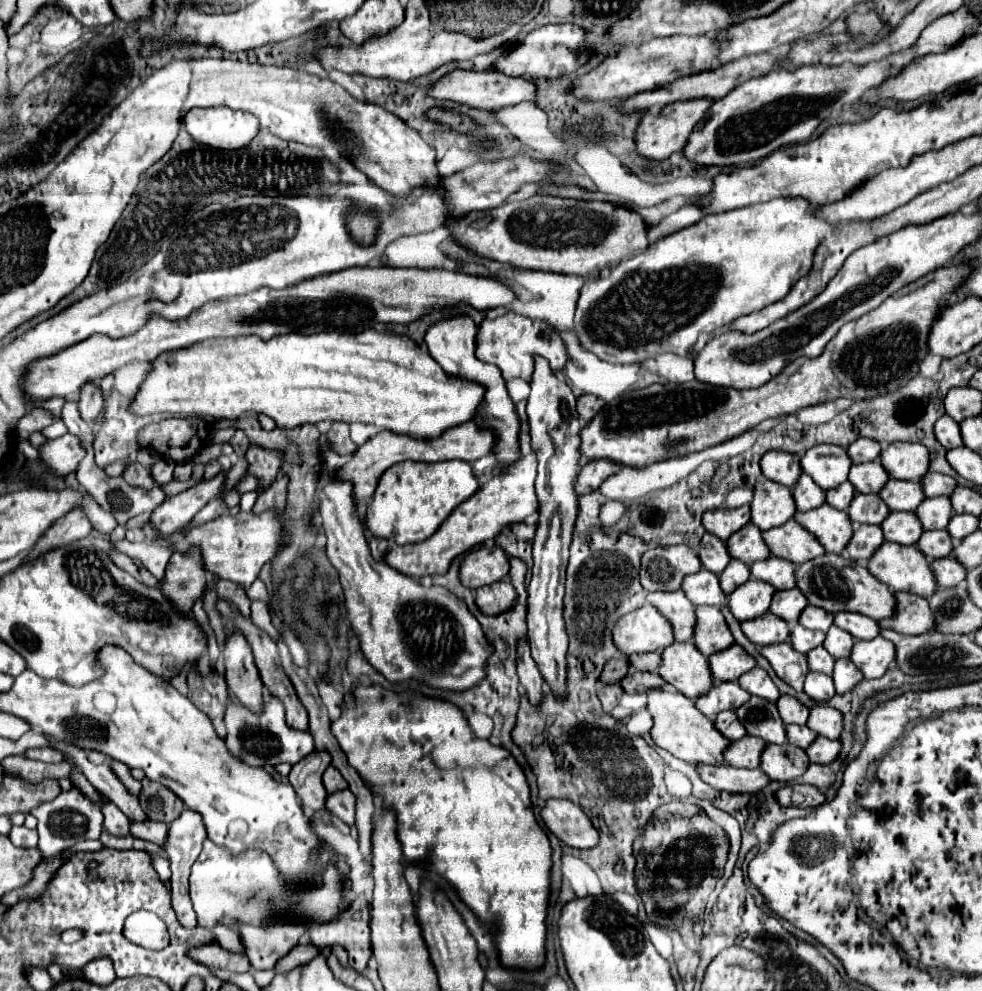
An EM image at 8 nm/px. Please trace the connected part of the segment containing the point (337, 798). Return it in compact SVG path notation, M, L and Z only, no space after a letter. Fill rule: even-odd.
M340 790L328 796L326 800L326 808L338 816L342 822L346 822L348 826L354 826L354 794L350 790Z

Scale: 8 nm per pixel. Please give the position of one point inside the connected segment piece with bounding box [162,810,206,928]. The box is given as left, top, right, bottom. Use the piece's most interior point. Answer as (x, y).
(185, 837)

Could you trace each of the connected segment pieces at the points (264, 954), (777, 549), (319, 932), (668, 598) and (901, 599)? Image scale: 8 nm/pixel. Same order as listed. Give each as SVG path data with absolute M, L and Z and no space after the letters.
M278 924L272 928L242 926L240 938L246 946L250 966L254 970L272 970L278 960L284 958L300 940L306 926L300 924Z
M790 518L782 526L762 532L762 536L774 556L786 558L794 564L804 564L810 558L826 554L826 550L814 540L814 536L810 536L810 532L806 532L794 518Z
M356 902L350 910L340 914L338 920L332 920L328 924L312 926L312 942L318 946L326 944L340 944L348 956L350 966L358 972L366 970L368 960L372 956L370 948L370 928L368 928L368 908L360 908Z
M682 590L676 592L652 592L648 594L648 602L660 610L672 622L676 642L690 642L694 638L694 612L696 606L684 596Z
M896 592L896 614L888 620L880 620L882 628L894 628L900 634L928 634L934 630L934 616L930 604L922 596L910 592Z

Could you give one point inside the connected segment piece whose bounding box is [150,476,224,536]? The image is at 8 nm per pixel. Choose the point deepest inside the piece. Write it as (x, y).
(175, 513)

